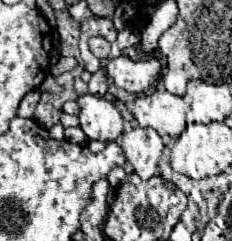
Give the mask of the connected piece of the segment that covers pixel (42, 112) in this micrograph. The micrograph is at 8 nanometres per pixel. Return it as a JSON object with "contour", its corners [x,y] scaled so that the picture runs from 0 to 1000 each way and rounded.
{"contour":[[[172,423],[164,440],[155,440],[155,465],[147,465],[147,498],[164,506],[164,515],[181,515],[190,531],[224,531],[233,515],[250,515],[250,456],[224,440],[224,432],[207,432],[207,423]]]}

